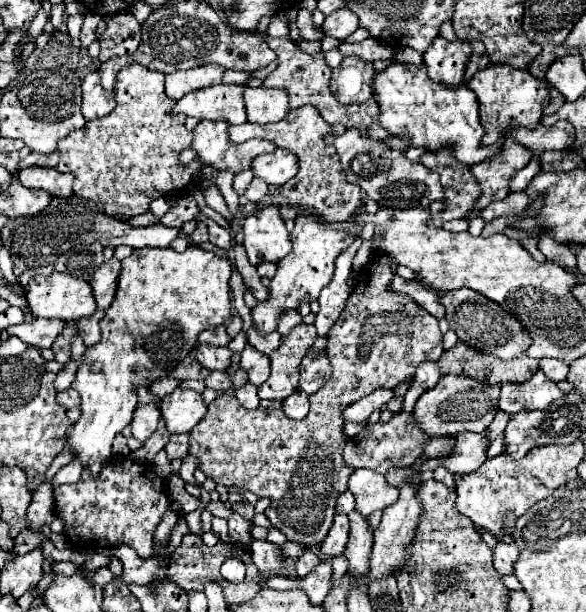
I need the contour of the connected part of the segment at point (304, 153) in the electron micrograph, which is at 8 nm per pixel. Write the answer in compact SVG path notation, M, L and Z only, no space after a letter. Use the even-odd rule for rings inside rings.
M306 105L306 107L292 109L282 121L270 123L264 127L254 123L230 125L230 143L244 143L252 137L258 137L294 153L300 169L288 183L278 187L280 193L286 197L290 205L296 205L306 209L308 213L314 213L324 223L342 223L342 221L348 221L362 207L362 197L360 197L358 185L352 185L346 181L336 149L324 141L324 135L328 133L332 133L332 127L322 119L318 109L314 109L312 105Z

